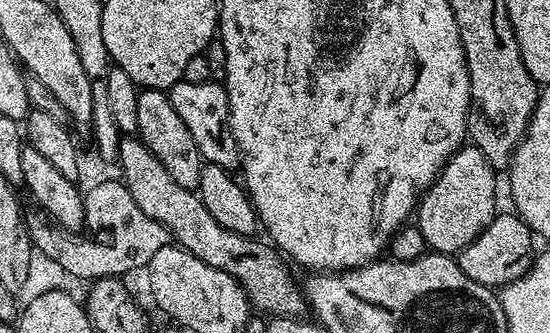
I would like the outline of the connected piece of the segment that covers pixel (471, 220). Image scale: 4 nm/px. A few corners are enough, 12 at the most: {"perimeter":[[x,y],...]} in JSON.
{"perimeter":[[472,144],[422,195],[430,251],[456,256],[497,213],[497,177]]}

